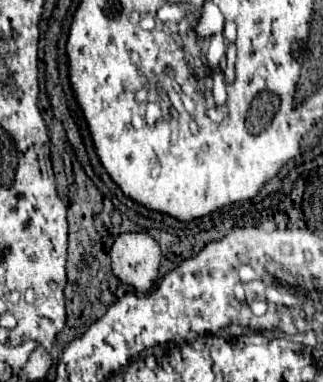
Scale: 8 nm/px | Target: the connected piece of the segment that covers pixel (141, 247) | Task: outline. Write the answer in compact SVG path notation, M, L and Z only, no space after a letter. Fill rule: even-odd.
M146 231L120 233L114 239L112 251L114 275L122 283L138 291L148 291L154 285L162 257L160 245L154 237L150 237Z

